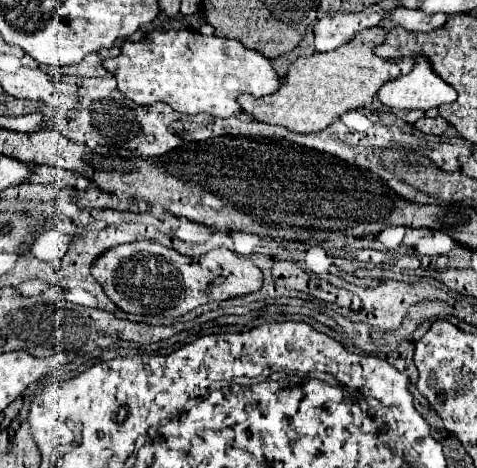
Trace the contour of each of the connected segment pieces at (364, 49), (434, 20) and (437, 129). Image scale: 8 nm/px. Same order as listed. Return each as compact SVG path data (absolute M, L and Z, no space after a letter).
M368 28L332 52L314 52L312 56L298 58L290 64L278 92L262 98L242 94L238 96L238 104L242 112L250 114L258 122L280 124L294 132L320 132L340 114L370 106L372 98L384 82L410 72L414 58L400 58L390 62L374 54L376 44L380 44L384 36L386 32L382 28Z
M396 8L386 14L396 26L418 30L418 32L432 32L436 28L442 28L446 22L444 14L426 14L422 10L408 10L408 8Z
M420 118L420 120L416 120L414 124L412 124L416 130L420 130L420 132L424 132L424 134L436 134L436 136L440 136L446 128L448 128L448 122L444 120L444 118Z

